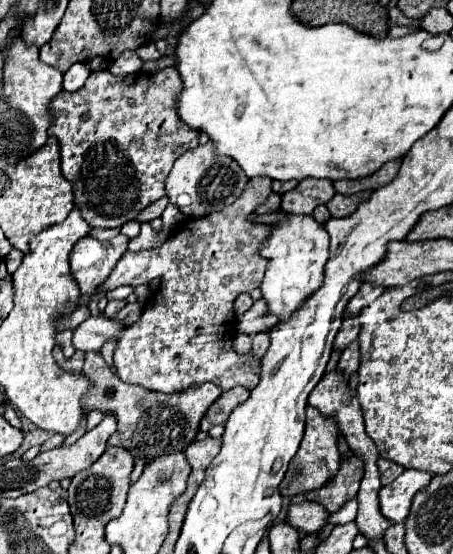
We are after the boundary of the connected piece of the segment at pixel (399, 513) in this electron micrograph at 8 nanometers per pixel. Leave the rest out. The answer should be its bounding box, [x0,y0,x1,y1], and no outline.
[380,469,430,523]

